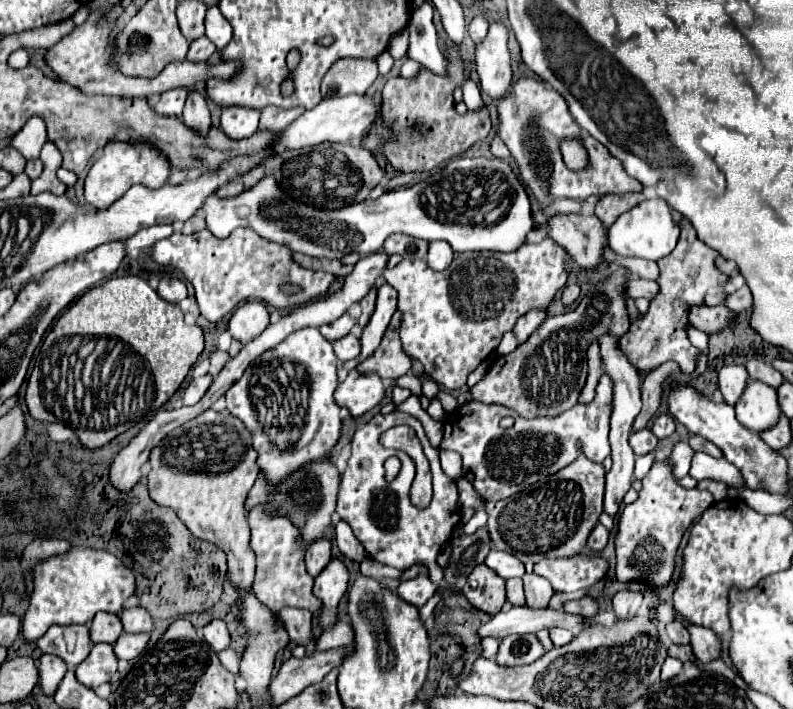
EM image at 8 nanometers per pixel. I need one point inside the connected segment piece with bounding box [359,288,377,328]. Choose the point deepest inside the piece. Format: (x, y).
(368, 303)

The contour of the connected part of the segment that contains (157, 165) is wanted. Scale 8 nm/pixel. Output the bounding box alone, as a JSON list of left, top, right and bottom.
[85,142,169,208]

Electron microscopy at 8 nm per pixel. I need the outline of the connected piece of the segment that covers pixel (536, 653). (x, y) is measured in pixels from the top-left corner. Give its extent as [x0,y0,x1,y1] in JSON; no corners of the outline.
[497,634,543,666]

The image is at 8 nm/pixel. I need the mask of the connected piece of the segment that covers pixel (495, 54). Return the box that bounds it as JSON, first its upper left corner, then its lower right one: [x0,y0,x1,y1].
[475,24,511,100]

